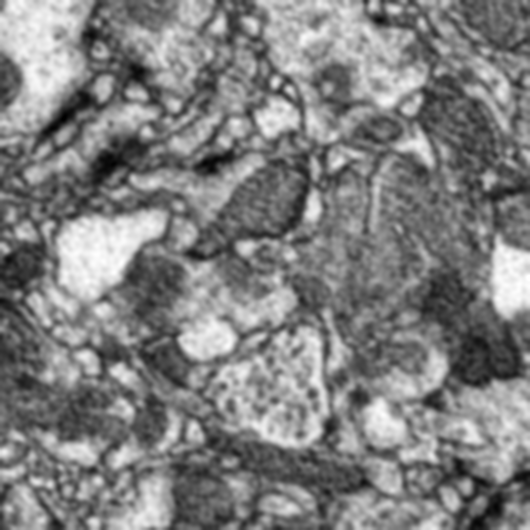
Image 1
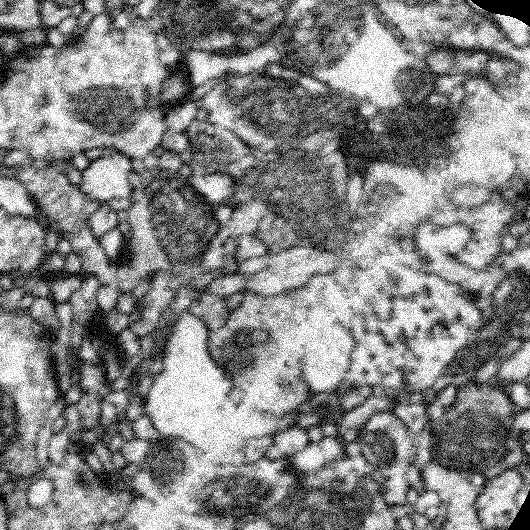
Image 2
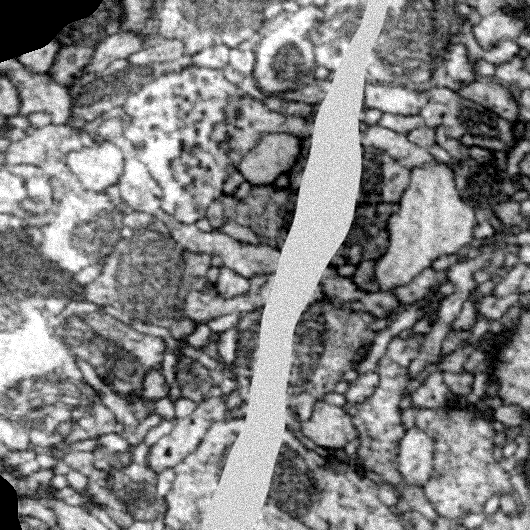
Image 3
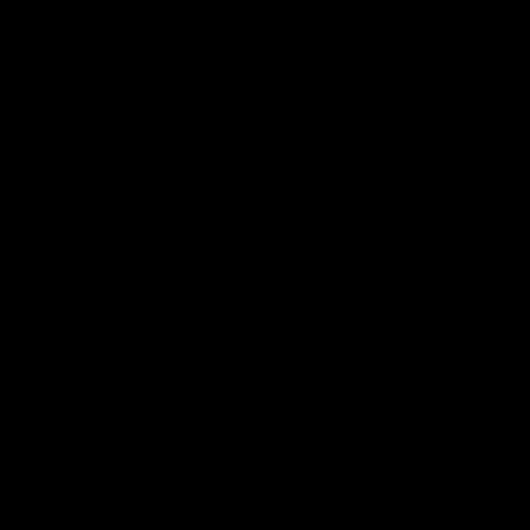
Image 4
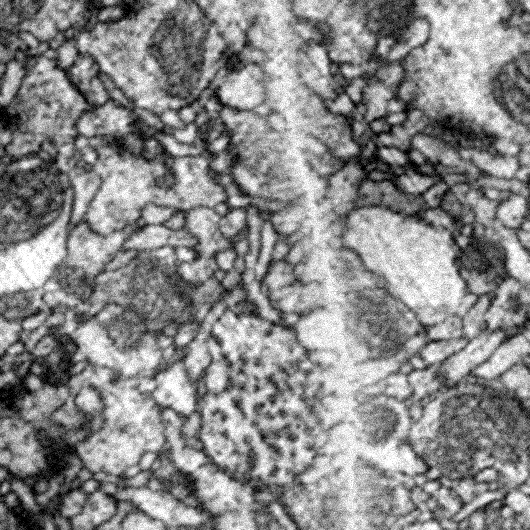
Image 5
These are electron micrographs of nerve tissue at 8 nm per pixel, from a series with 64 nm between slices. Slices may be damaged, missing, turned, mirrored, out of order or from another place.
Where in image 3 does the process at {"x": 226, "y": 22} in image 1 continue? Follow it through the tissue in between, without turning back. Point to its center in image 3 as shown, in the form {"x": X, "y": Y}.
{"x": 414, "y": 459}

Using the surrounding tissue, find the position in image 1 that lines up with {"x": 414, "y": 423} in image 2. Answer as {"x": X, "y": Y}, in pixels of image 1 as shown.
{"x": 190, "y": 442}

